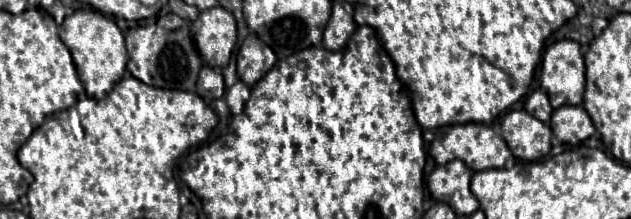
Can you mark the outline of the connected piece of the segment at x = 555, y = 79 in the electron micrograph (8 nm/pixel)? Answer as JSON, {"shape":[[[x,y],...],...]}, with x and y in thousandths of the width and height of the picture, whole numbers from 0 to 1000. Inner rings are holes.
{"shape":[[[910,183],[875,201],[859,265],[856,374],[868,420],[875,493],[894,475],[919,484],[926,447],[926,265],[919,201]]]}

